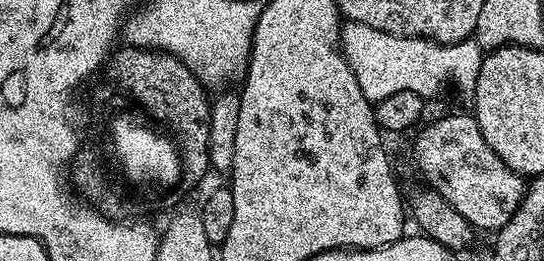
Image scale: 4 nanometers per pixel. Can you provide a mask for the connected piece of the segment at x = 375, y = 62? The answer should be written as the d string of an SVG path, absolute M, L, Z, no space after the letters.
M349 20L341 23L340 45L348 64L357 73L360 88L372 104L382 103L406 91L421 96L434 94L438 85L450 77L454 77L460 93L473 95L484 57L482 47L473 37L445 46L439 42L429 42L427 38L409 38L380 32L376 28L368 28L368 24Z

